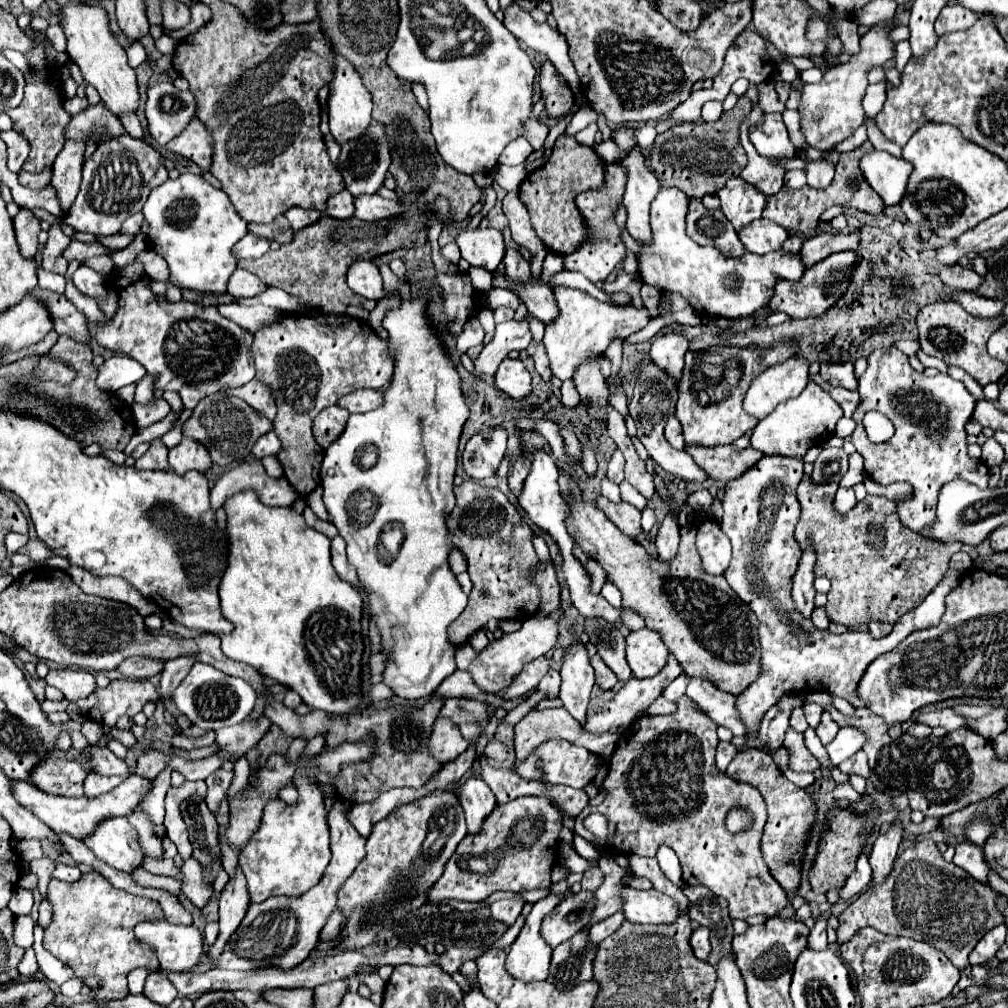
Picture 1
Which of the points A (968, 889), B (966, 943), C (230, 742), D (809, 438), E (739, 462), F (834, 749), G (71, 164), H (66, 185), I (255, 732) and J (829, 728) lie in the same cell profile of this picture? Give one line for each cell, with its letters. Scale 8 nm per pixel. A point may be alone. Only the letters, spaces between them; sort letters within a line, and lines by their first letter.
A B
C I
D
E
F
G H
J

